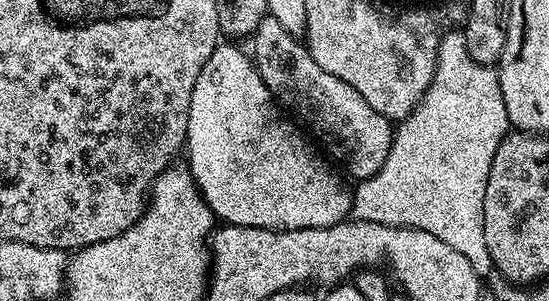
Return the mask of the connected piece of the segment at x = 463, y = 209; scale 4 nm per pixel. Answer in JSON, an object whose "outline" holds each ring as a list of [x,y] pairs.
{"outline":[[[465,30],[450,31],[447,35],[445,32],[438,41],[438,64],[432,81],[413,113],[397,124],[388,161],[384,161],[372,178],[361,180],[353,188],[353,218],[432,233],[432,237],[440,237],[444,245],[452,245],[456,253],[464,253],[479,277],[489,276],[492,264],[488,245],[484,245],[484,189],[488,185],[492,157],[496,157],[500,141],[510,130],[497,70],[472,61]]]}

